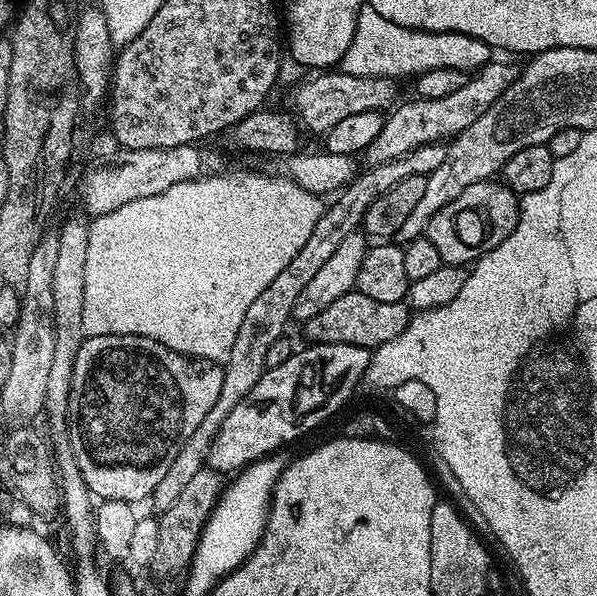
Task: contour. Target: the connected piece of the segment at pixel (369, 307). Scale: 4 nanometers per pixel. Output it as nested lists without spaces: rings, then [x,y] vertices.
[[[353,290],[347,292],[342,298],[330,302],[317,316],[307,320],[306,328],[308,328],[309,341],[312,342],[349,344],[374,350],[390,342],[390,338],[402,334],[409,319],[409,309],[403,303],[374,302],[374,298],[366,298],[366,294]]]

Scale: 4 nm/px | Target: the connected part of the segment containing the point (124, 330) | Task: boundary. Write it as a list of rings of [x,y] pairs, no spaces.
[[[226,172],[205,174],[199,178],[183,180],[170,186],[164,192],[153,196],[137,195],[134,202],[117,204],[112,212],[107,212],[88,224],[88,238],[85,246],[85,302],[82,310],[84,331],[88,336],[145,336],[156,346],[170,352],[180,352],[183,356],[195,356],[198,360],[224,362],[231,352],[234,330],[242,325],[243,315],[254,298],[261,294],[278,274],[282,273],[314,230],[315,224],[325,210],[321,197],[302,190],[292,180],[280,176],[267,176],[264,172]]]

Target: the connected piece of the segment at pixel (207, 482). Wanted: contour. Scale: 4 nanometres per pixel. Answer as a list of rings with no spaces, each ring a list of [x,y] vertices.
[[[207,466],[202,467],[183,487],[182,494],[171,503],[170,508],[159,513],[158,548],[154,550],[151,571],[183,573],[187,569],[192,562],[192,555],[196,553],[196,544],[200,540],[204,524],[220,500],[220,493],[225,487],[226,480],[221,473]]]

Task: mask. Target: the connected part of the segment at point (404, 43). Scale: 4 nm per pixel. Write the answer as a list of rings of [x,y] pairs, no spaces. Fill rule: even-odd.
[[[367,6],[360,9],[356,19],[356,33],[353,34],[350,48],[353,53],[356,51],[357,61],[352,60],[346,64],[347,71],[359,73],[361,71],[360,64],[364,64],[362,72],[365,76],[391,76],[393,78],[400,78],[402,74],[412,76],[439,68],[457,68],[463,72],[479,70],[494,56],[493,49],[489,48],[486,42],[482,42],[473,36],[458,34],[457,32],[420,32],[416,28],[398,26],[394,22],[382,18],[382,14],[378,14],[378,10]]]

